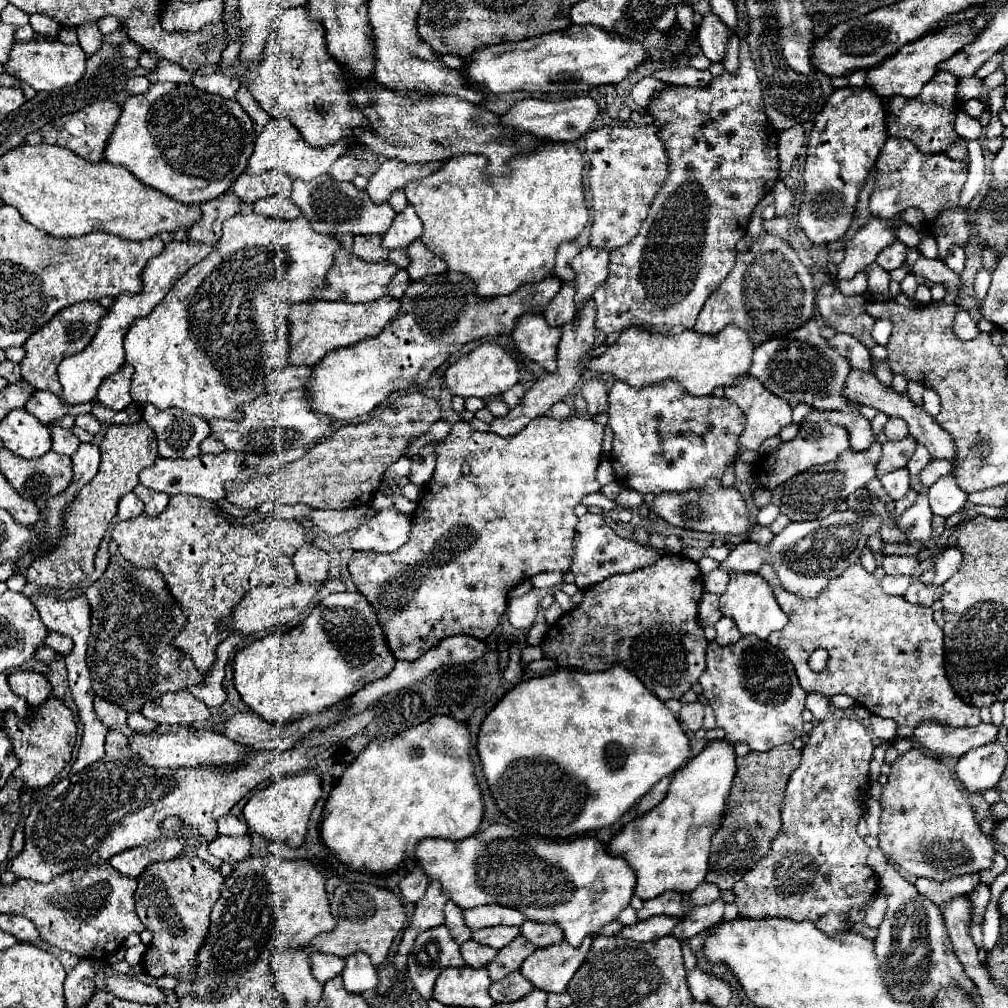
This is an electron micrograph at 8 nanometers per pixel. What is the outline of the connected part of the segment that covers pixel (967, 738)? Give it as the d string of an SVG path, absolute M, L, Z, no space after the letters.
M926 720L920 726L916 726L914 736L916 742L926 748L936 752L938 756L948 756L948 758L958 758L966 754L966 750L978 748L990 740L996 740L998 736L998 726L994 724L978 724L978 726L966 726L966 728L948 728L940 722Z

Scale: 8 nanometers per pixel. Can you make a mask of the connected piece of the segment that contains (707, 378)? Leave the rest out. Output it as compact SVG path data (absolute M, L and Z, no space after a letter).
M736 324L724 326L718 334L696 334L696 330L684 330L676 336L648 334L646 330L632 326L624 330L600 358L588 360L586 368L594 374L612 374L612 378L620 378L634 388L672 378L678 380L690 394L708 396L718 386L738 384L752 366L754 350L756 342Z

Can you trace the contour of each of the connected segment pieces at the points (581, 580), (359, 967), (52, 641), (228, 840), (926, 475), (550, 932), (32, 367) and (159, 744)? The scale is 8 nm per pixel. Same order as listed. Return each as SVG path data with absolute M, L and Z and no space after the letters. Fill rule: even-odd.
M584 514L576 524L576 536L574 536L574 560L570 572L574 574L574 582L580 590L588 590L596 582L606 580L608 576L632 572L644 566L653 564L664 550L638 544L632 538L620 538L614 534L614 530L606 524L604 516L600 514Z
M352 954L350 958L346 958L346 968L342 972L342 980L344 980L344 988L354 992L354 994L362 994L366 990L372 990L378 986L378 976L376 976L376 968L372 966L368 954Z
M48 632L44 638L44 644L48 644L54 652L60 652L60 654L68 654L72 650L72 640L58 632Z
M218 836L208 844L208 852L220 858L222 862L236 864L252 854L252 840L250 836Z
M930 460L928 466L918 474L918 480L920 480L922 486L932 486L938 478L942 478L942 476L946 476L950 472L952 472L950 462L946 462L946 460Z
M526 920L520 926L520 930L528 938L528 942L532 942L536 948L546 948L564 940L562 930L558 930L558 926L554 924L538 924L538 922Z
M90 300L90 302L78 302L72 304L64 310L60 310L48 324L46 328L34 332L28 340L26 340L26 358L22 360L22 376L24 380L28 380L30 384L34 384L38 390L50 390L54 394L60 394L60 384L56 384L56 368L58 364L66 358L66 356L74 356L78 352L82 352L92 338L98 332L98 322L108 314L108 308L104 308L98 300Z
M158 726L150 734L134 732L128 736L128 748L132 754L138 754L146 764L158 768L180 768L180 766L198 766L198 764L234 764L248 748L234 744L222 734L196 730L192 726Z

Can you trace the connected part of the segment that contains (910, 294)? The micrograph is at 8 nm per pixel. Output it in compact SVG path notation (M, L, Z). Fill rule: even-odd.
M908 274L902 282L900 282L900 286L902 286L902 292L904 292L904 296L906 298L914 298L914 292L916 292L916 288L918 288L918 282L916 282L916 278L914 278L914 274Z

